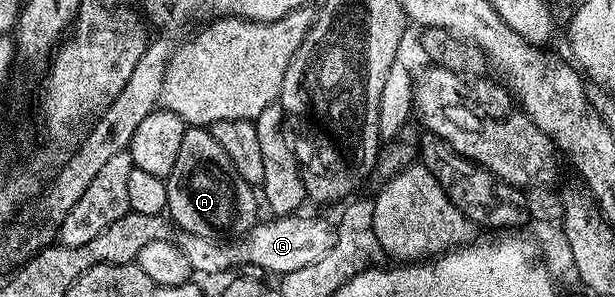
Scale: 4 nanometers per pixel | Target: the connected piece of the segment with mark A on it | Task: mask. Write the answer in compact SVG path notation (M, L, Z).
M191 126L186 129L184 141L180 144L180 152L176 156L176 164L165 180L168 188L166 210L173 225L179 231L207 236L245 236L259 221L260 198L255 187L248 185L244 176L240 176L240 172L236 172L232 160L228 160L228 152L224 152L224 148L220 148L220 144L216 144L216 140L205 126Z

